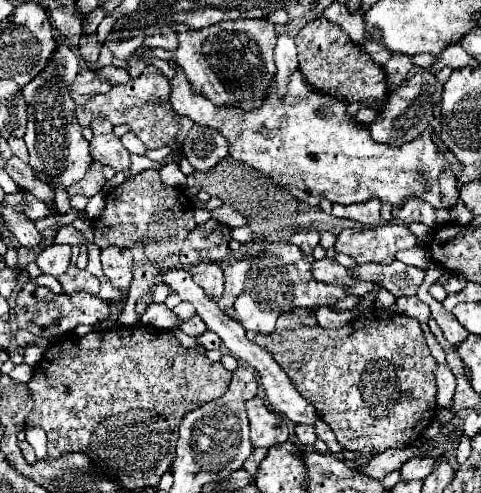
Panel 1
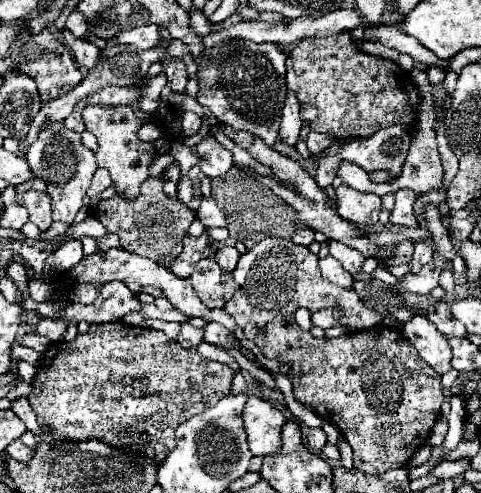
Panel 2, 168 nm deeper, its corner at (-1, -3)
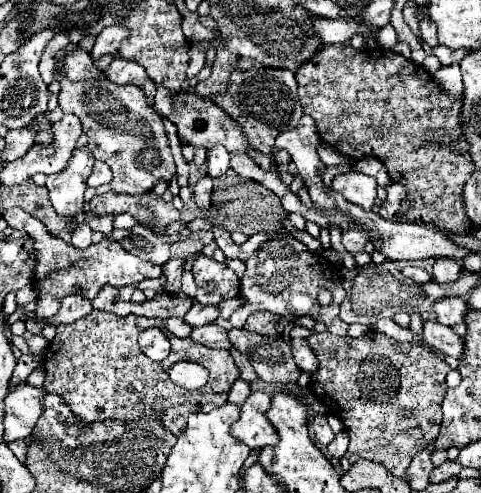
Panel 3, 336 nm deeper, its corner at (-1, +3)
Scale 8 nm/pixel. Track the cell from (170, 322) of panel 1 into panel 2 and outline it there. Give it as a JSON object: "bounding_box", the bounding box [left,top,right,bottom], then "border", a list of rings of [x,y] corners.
{"bounding_box":[178,323,204,349],"border":[[[182,323],[182,331],[178,335],[178,343],[182,347],[190,349],[190,347],[198,347],[202,343],[202,337],[204,337],[204,331],[202,329],[192,327],[190,323]]]}

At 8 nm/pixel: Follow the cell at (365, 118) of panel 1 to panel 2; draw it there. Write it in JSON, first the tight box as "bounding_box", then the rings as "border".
{"bounding_box":[314,141,346,189],"border":[[[334,141],[324,153],[322,153],[322,157],[320,157],[320,163],[318,163],[318,175],[314,177],[316,179],[316,183],[322,187],[322,189],[326,189],[328,185],[332,185],[332,181],[334,181],[334,177],[336,177],[336,169],[338,169],[338,165],[340,165],[340,157],[338,157],[338,151],[344,147],[346,143],[344,141]]]}

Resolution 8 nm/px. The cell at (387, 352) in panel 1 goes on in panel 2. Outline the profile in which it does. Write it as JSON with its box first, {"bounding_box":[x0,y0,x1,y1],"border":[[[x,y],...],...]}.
{"bounding_box":[244,317,444,475],"border":[[[276,317],[262,327],[262,331],[258,331],[254,323],[248,323],[244,327],[244,337],[250,339],[264,357],[278,359],[280,363],[292,363],[288,377],[294,385],[294,397],[312,407],[320,419],[334,423],[334,427],[340,429],[354,449],[354,467],[364,473],[380,475],[388,469],[404,467],[426,443],[440,417],[440,405],[444,403],[442,377],[418,355],[398,329],[382,327],[382,333],[378,329],[368,329],[360,333],[346,333],[336,339],[314,339],[308,331],[296,325],[294,317]]]}

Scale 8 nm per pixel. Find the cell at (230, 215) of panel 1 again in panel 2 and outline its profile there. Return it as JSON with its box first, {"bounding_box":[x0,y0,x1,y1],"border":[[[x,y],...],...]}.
{"bounding_box":[196,197,226,227],"border":[[[202,197],[200,207],[198,207],[198,211],[196,211],[196,217],[202,221],[204,227],[224,227],[224,225],[226,225],[226,217],[224,217],[224,213],[218,209],[218,205],[214,203],[214,199]]]}

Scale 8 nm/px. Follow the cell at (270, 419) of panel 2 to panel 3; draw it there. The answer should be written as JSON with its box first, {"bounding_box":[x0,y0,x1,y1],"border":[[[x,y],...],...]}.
{"bounding_box":[230,391,280,449],"border":[[[262,391],[250,393],[242,405],[240,419],[230,429],[230,433],[242,443],[246,443],[250,449],[262,449],[266,445],[276,445],[280,441],[276,429],[266,417],[270,403],[270,395]]]}

